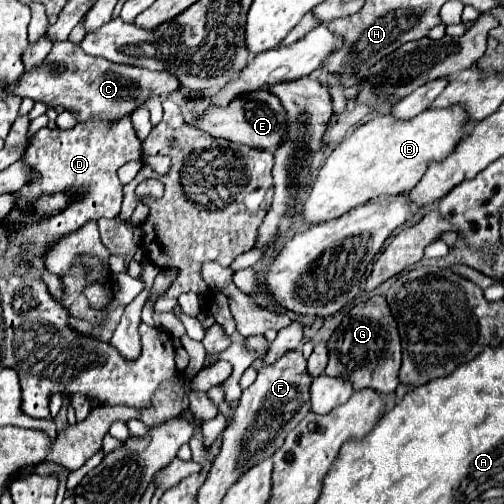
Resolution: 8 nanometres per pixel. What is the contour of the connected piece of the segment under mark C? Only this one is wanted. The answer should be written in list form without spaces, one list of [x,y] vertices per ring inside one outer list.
[[[55,41],[45,61],[35,67],[35,71],[25,71],[19,83],[7,85],[7,93],[19,95],[21,99],[29,97],[51,107],[61,105],[75,113],[77,121],[87,121],[89,117],[103,121],[123,119],[123,115],[131,115],[135,107],[145,105],[147,101],[147,93],[131,93],[131,65],[117,65],[107,59],[87,55],[71,41]]]

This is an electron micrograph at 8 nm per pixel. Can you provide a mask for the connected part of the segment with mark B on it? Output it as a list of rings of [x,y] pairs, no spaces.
[[[459,105],[427,109],[409,121],[391,119],[389,113],[377,115],[347,135],[327,157],[303,203],[303,221],[319,225],[339,219],[353,207],[377,199],[379,195],[409,193],[427,171],[427,163],[443,161],[469,129],[471,125],[465,125],[465,111]]]

